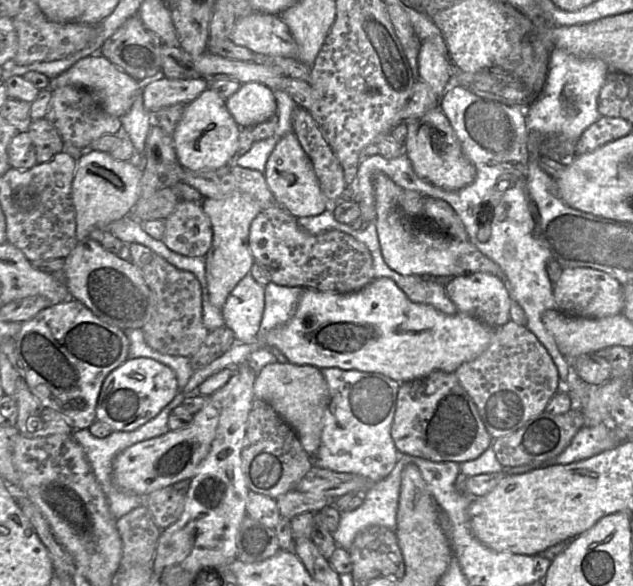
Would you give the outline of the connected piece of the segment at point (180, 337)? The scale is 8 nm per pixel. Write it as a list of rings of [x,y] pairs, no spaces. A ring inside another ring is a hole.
[[[131,243],[129,250],[131,263],[140,270],[153,296],[153,310],[142,328],[146,343],[165,355],[191,357],[209,334],[202,319],[202,289],[198,279],[142,244]]]

